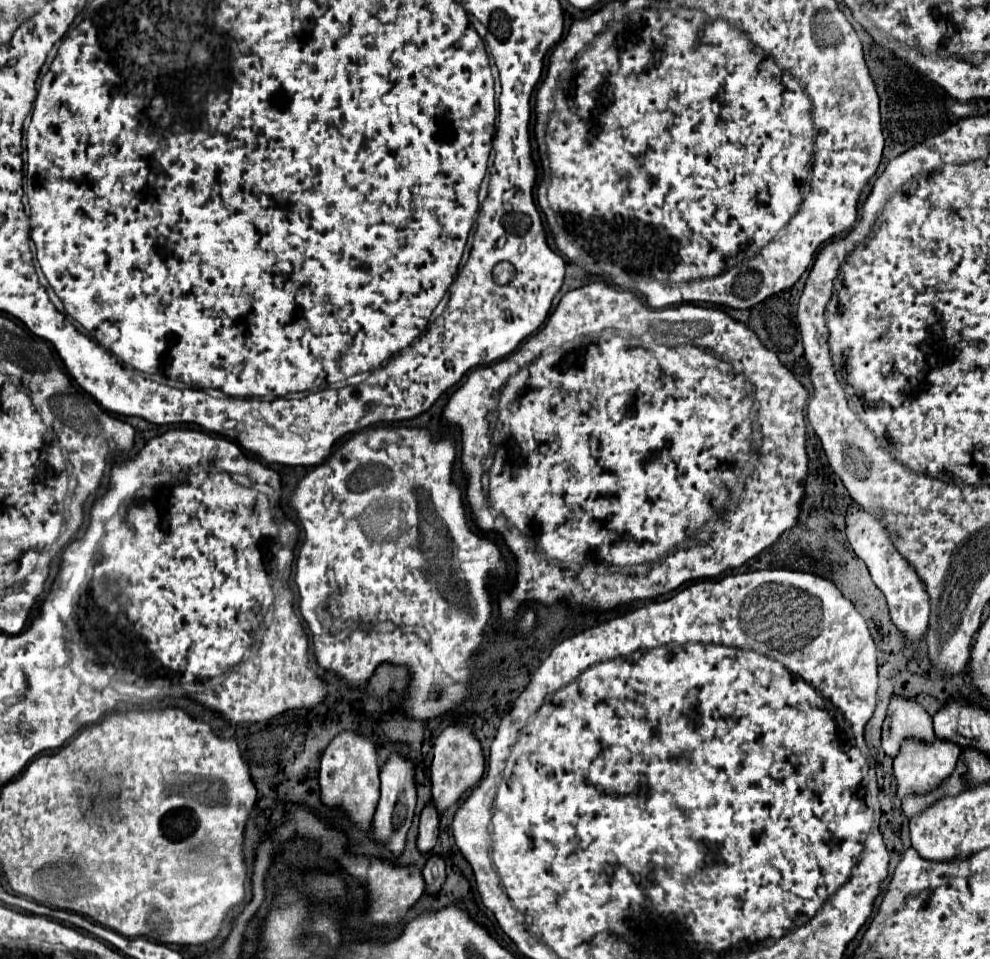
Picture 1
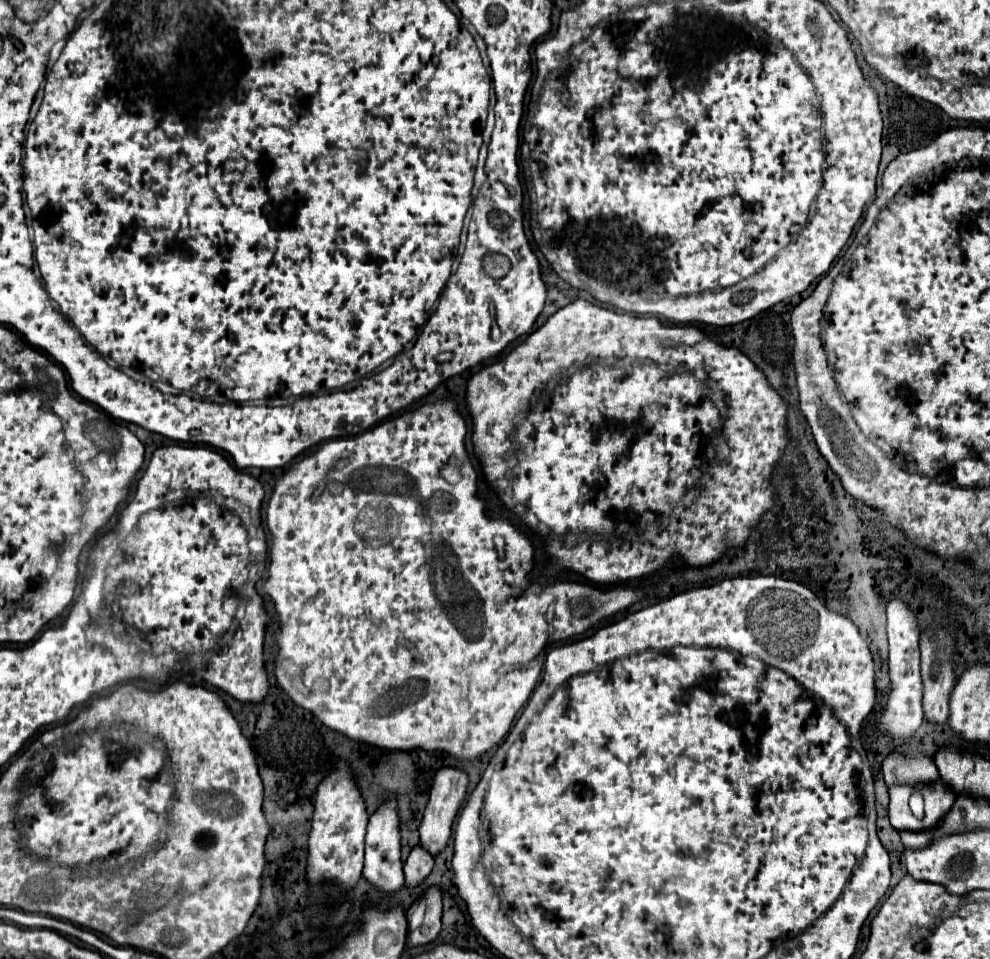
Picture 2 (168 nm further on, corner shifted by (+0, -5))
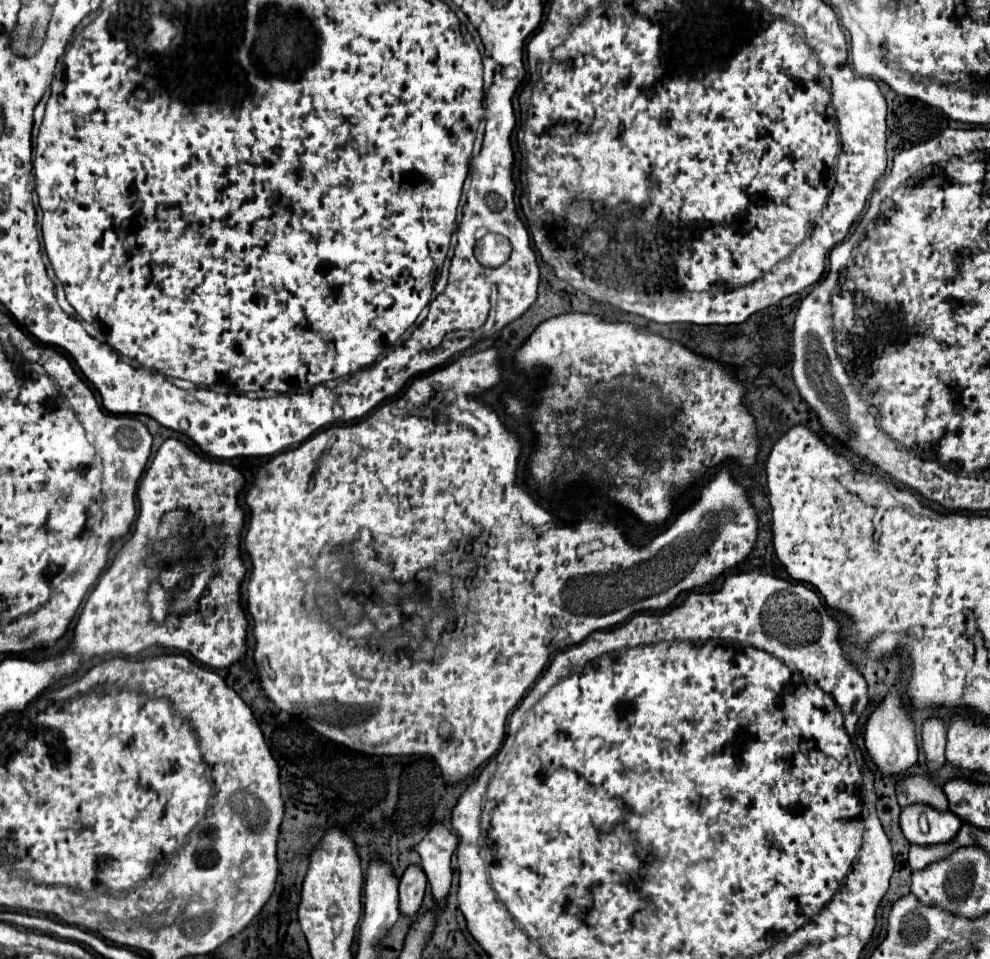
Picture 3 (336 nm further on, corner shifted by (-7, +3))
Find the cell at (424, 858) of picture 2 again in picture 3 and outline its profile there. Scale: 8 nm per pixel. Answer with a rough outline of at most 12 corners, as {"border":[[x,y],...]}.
{"border":[[411,865],[399,881],[399,913],[415,917],[425,895],[425,873]]}

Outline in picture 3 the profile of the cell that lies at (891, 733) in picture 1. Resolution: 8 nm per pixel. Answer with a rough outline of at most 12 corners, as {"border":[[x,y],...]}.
{"border":[[923,775],[897,785],[901,809],[929,805],[947,811],[943,789]]}

